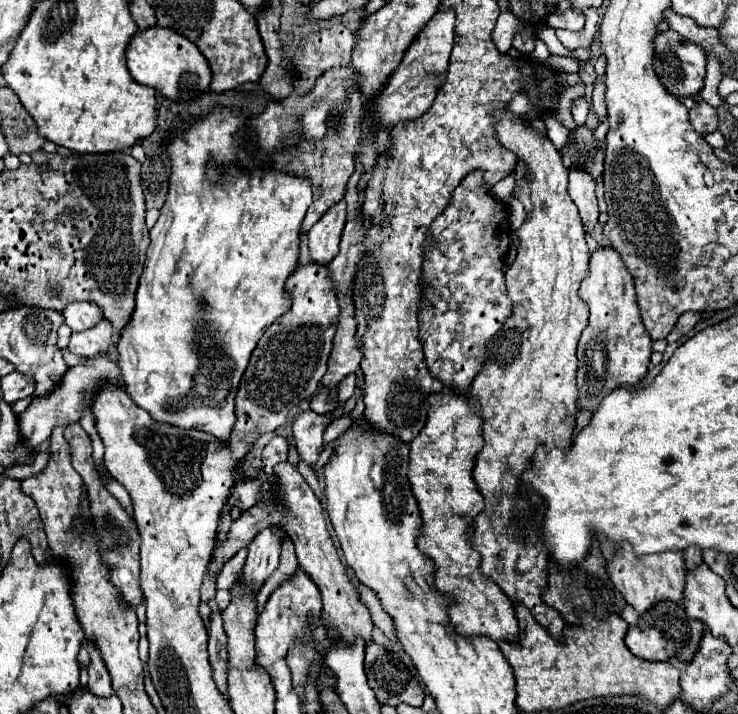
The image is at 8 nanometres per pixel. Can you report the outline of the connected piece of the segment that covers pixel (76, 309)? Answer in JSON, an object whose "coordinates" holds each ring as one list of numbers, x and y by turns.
{"coordinates":[[73,301,71,305,67,305,63,309,63,315,65,315,65,323,73,331,83,331,89,327,95,327,103,319,101,307,97,307,91,301]]}

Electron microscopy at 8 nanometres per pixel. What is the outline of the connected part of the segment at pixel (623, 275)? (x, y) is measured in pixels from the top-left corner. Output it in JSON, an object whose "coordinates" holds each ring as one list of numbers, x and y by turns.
{"coordinates":[[597,247,593,251,589,275,581,283,581,297,589,305,589,323,581,333,577,347,577,405,579,409,595,411,601,399,607,397,615,385,637,385,645,377,653,353,653,341,641,321,633,277,621,255,617,255,611,247]]}

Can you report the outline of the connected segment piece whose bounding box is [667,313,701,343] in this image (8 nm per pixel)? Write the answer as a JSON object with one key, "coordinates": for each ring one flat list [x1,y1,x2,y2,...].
{"coordinates":[[687,313,687,315,679,317,679,321,677,321,677,325,673,327,673,331,667,335,667,341,669,341,669,343,679,341,683,335,687,335,687,333,695,327,695,323,697,323,699,319,701,319,699,313]]}

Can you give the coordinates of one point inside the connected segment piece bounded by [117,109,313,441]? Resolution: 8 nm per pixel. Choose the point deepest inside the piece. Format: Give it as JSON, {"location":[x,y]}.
{"location":[219,257]}

